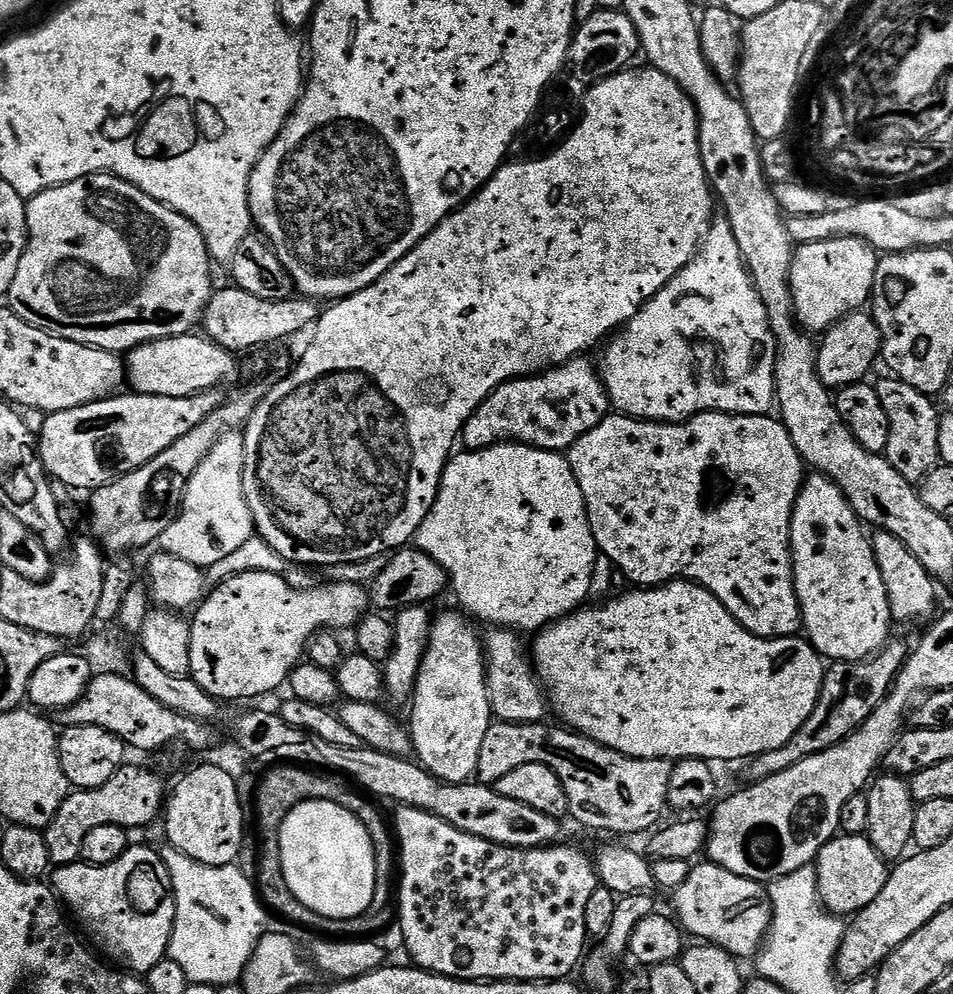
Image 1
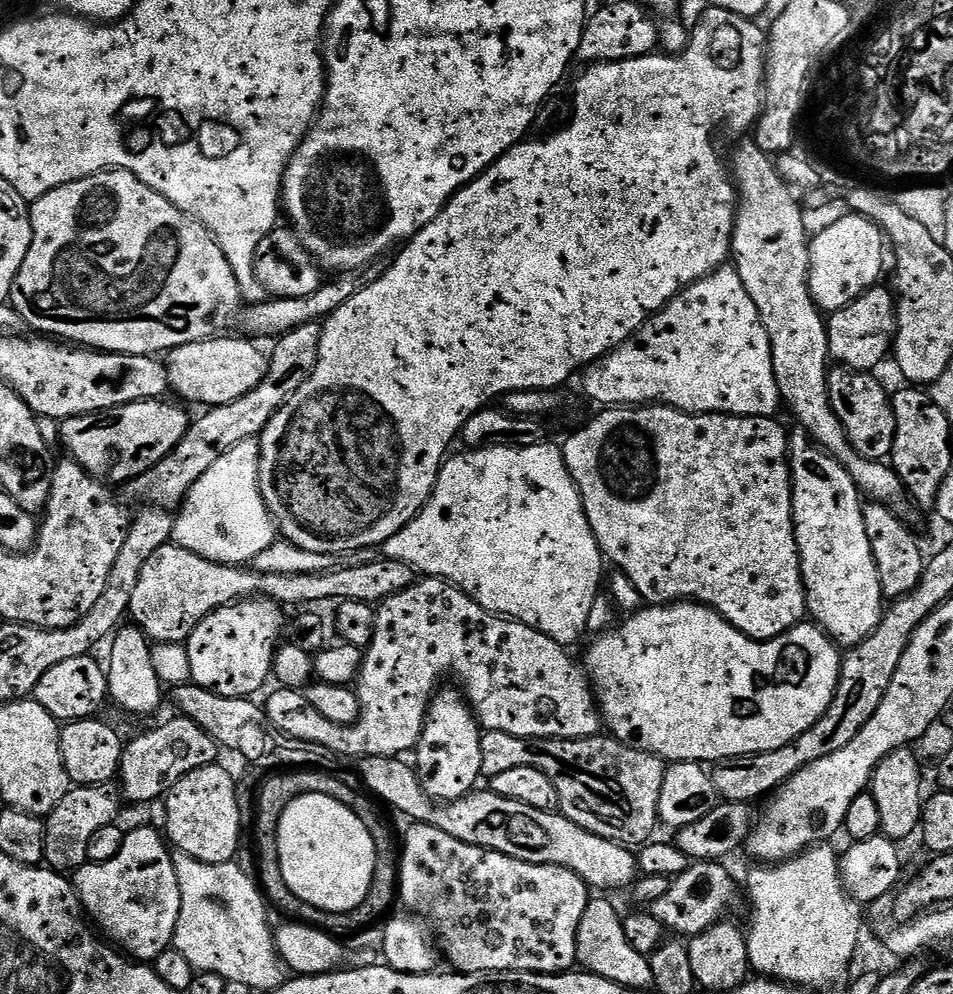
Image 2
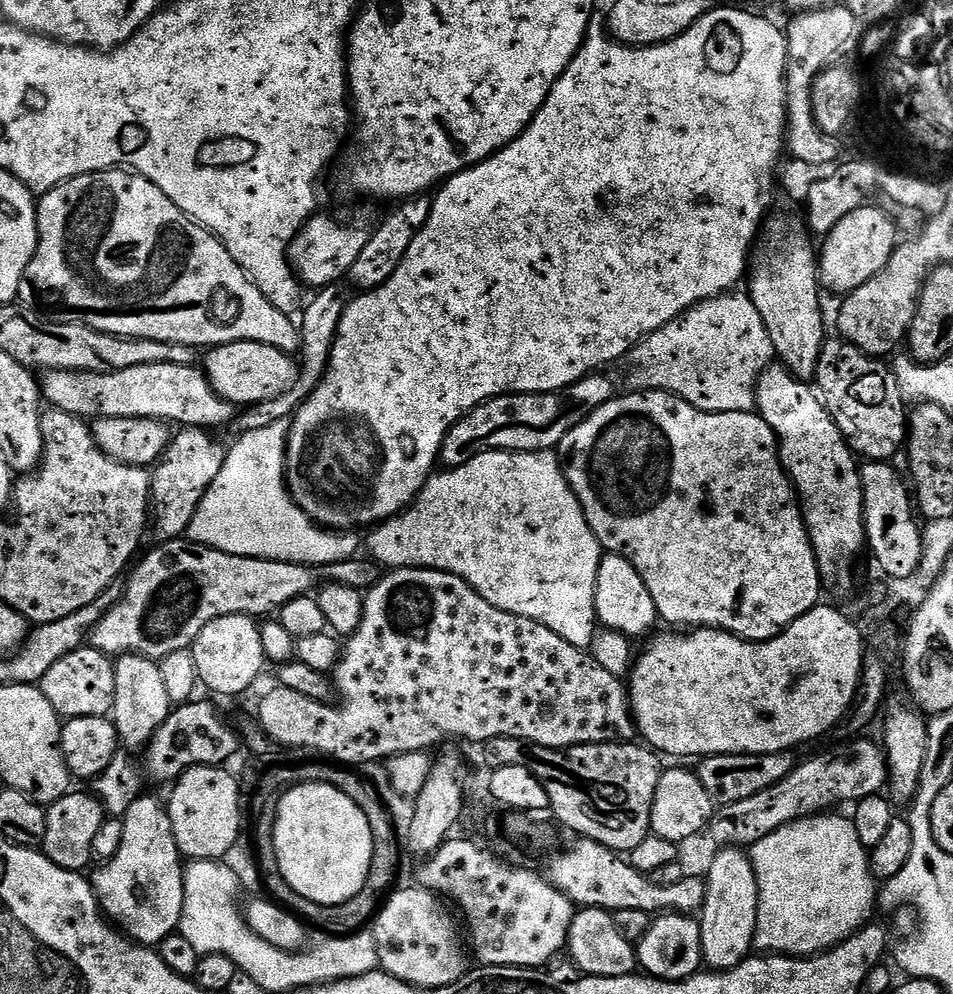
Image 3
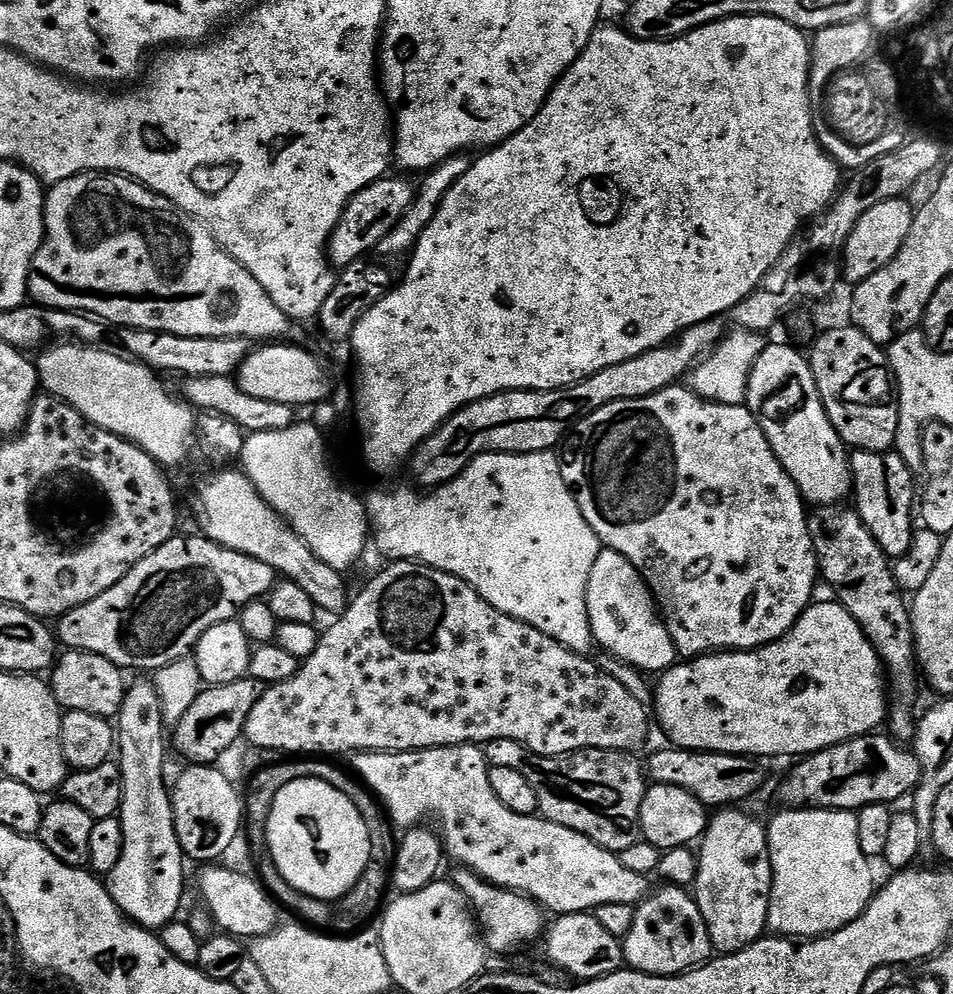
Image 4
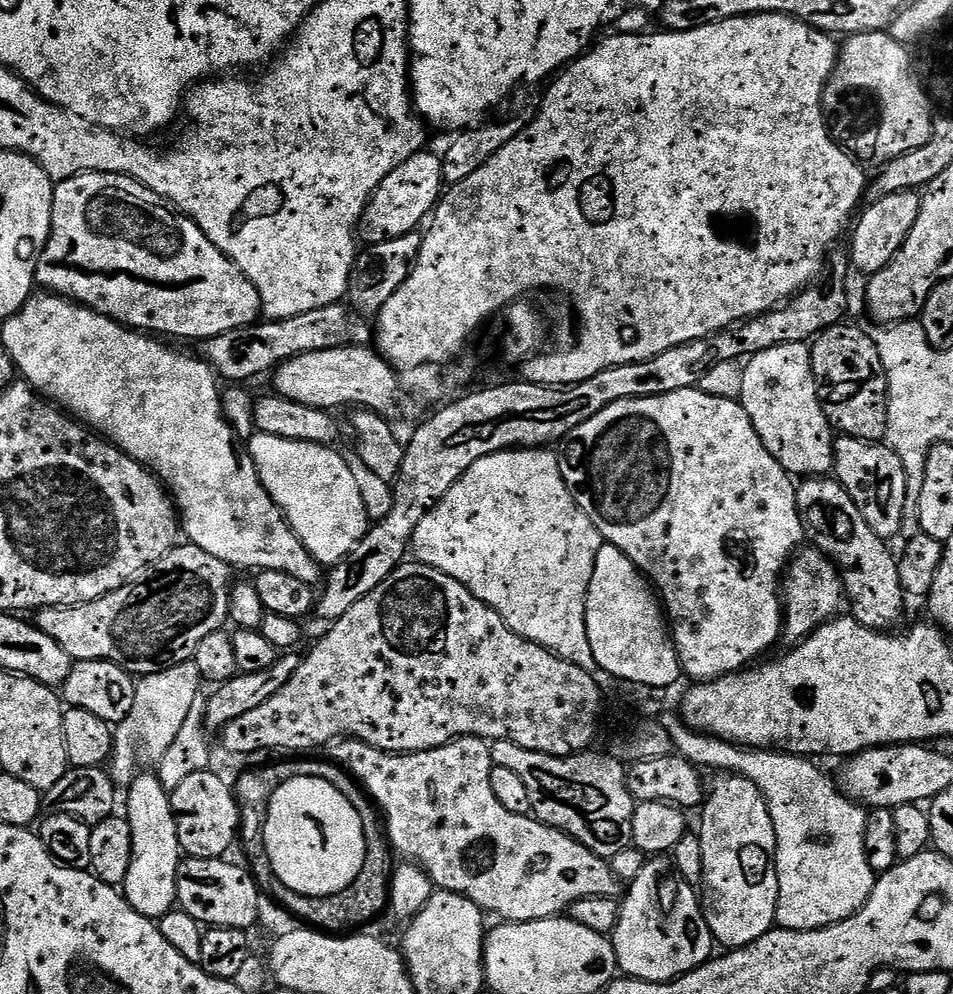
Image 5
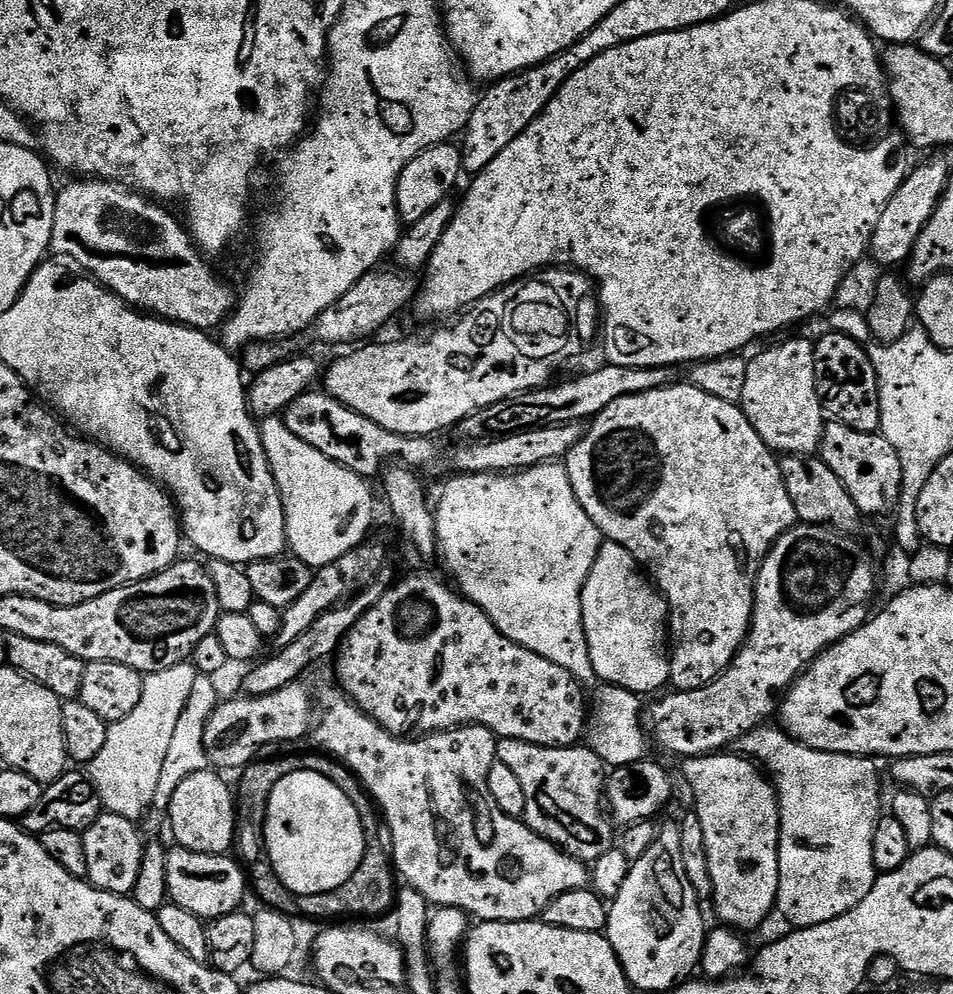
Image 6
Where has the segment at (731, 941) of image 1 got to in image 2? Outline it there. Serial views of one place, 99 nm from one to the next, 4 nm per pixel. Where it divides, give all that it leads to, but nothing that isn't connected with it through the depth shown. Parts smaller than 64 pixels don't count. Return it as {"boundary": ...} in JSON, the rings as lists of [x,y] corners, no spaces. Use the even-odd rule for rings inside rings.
{"boundary":[[[720,862],[689,863],[688,869],[673,879],[670,890],[666,890],[662,898],[652,903],[652,916],[658,918],[658,922],[662,922],[665,929],[672,931],[673,928],[674,931],[681,932],[676,934],[684,938],[702,934],[712,924],[721,923],[727,917],[724,915],[727,914],[728,908],[736,904],[736,880],[724,866]]]}

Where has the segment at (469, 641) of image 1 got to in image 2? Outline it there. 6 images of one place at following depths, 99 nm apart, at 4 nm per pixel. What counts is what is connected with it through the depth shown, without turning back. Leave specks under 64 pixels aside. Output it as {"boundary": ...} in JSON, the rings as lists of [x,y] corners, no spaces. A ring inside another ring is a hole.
{"boundary":[[[444,686],[432,698],[424,730],[414,749],[415,767],[422,786],[435,800],[457,800],[482,780],[482,729],[476,713],[459,687]]]}

